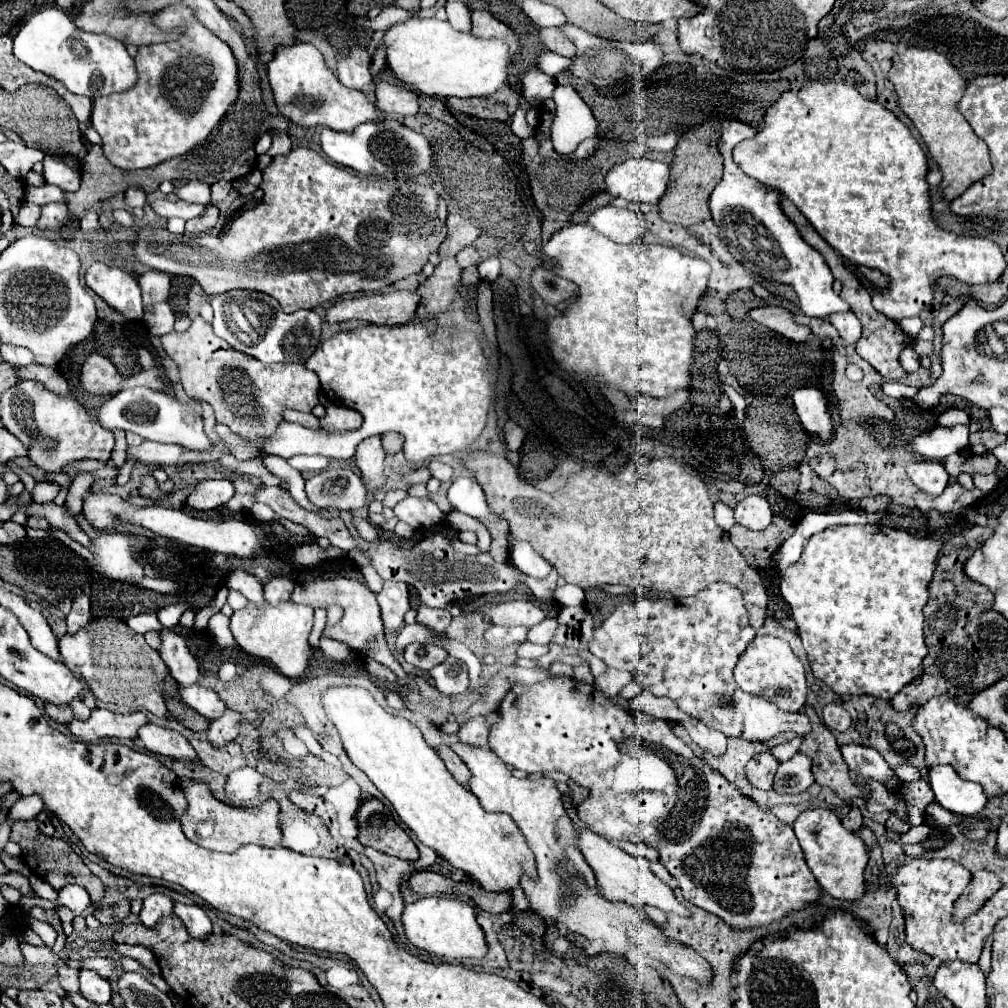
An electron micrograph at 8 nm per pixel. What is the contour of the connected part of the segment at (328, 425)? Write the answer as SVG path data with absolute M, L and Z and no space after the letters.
M329 406L325 418L321 418L321 426L327 432L349 432L361 426L361 414L345 406Z

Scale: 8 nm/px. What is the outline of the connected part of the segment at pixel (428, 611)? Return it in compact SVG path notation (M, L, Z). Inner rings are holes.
M425 604L419 606L417 610L417 618L415 618L417 624L429 628L431 632L435 632L440 636L446 636L446 628L451 624L451 614L443 608L427 608Z

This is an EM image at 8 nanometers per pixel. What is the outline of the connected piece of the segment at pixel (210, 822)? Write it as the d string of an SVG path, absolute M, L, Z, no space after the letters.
M189 782L185 788L185 798L189 802L189 808L185 816L181 818L183 832L187 838L191 838L195 844L215 850L215 852L235 852L237 848L245 844L259 844L265 848L279 848L283 846L283 834L281 834L281 822L279 822L279 804L269 798L261 808L233 808L209 792L207 784L203 782Z

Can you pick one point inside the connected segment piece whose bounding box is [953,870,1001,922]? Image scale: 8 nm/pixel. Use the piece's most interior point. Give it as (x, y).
(984, 884)

